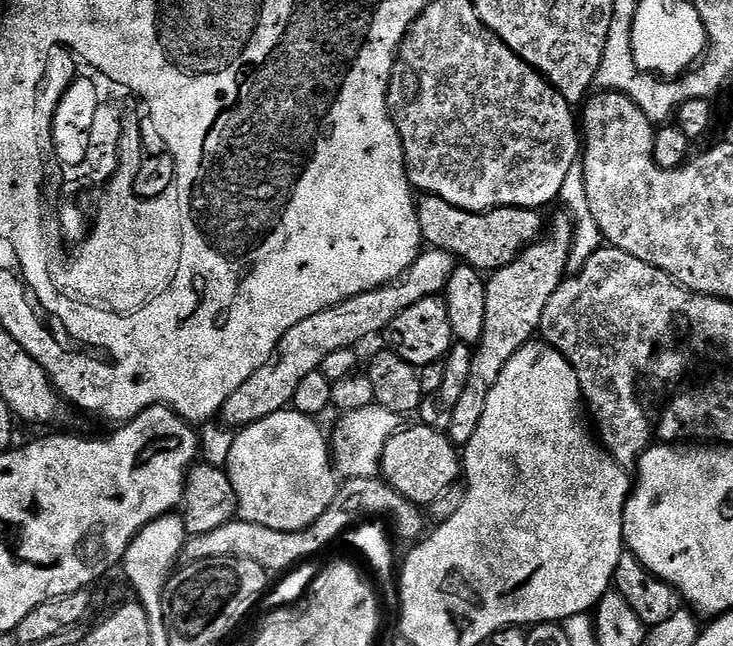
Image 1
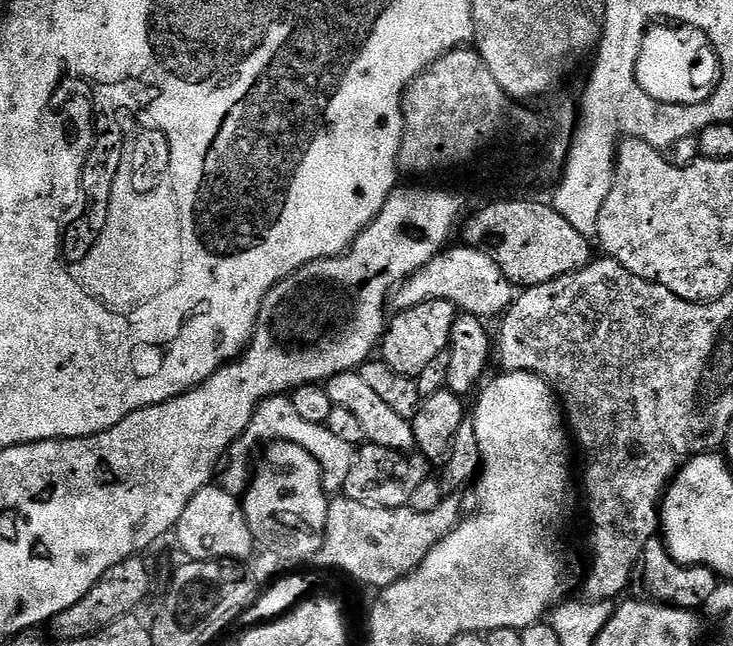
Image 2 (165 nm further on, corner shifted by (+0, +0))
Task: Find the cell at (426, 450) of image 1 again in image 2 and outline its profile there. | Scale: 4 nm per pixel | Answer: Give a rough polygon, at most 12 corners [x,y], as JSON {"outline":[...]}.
{"outline":[[365,443],[343,495],[383,508],[411,505],[429,461]]}

